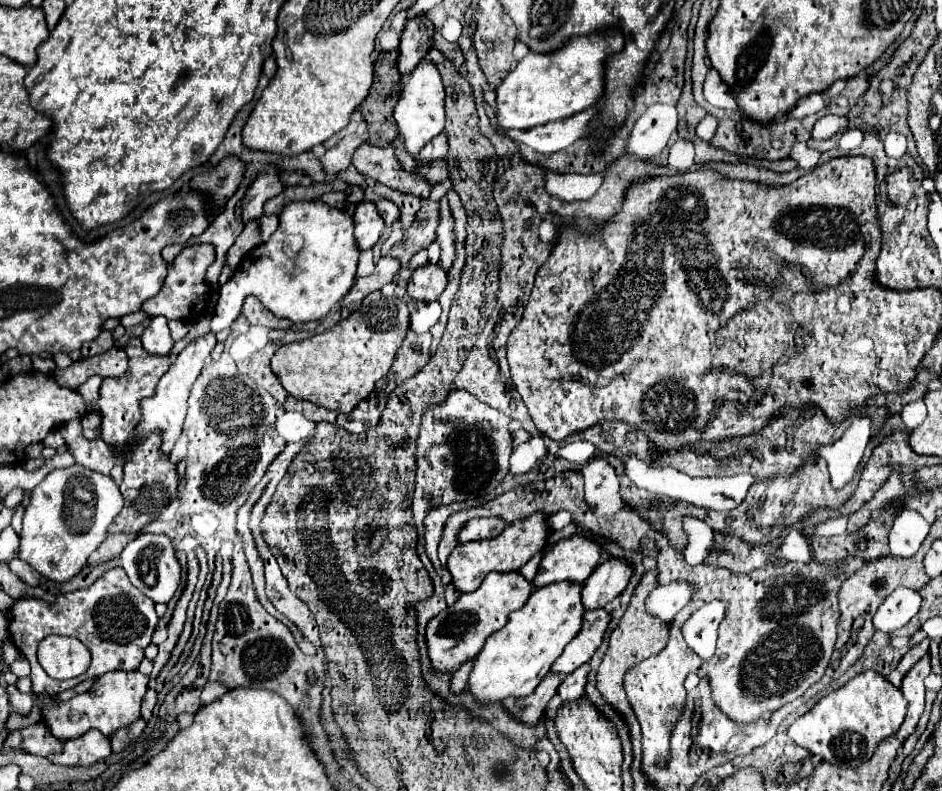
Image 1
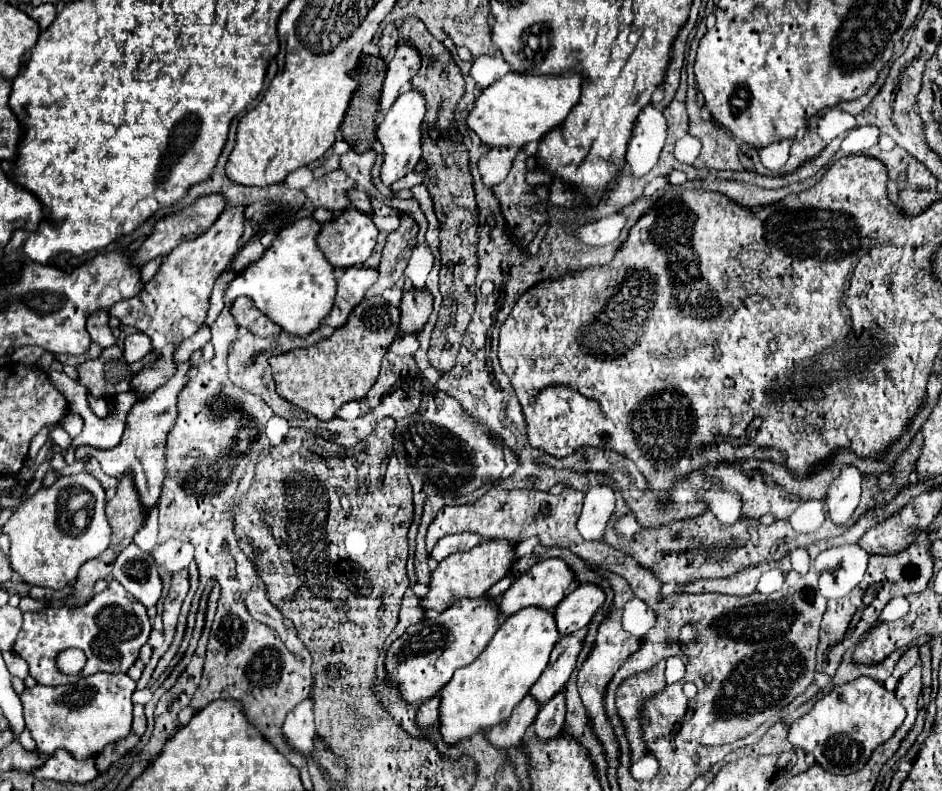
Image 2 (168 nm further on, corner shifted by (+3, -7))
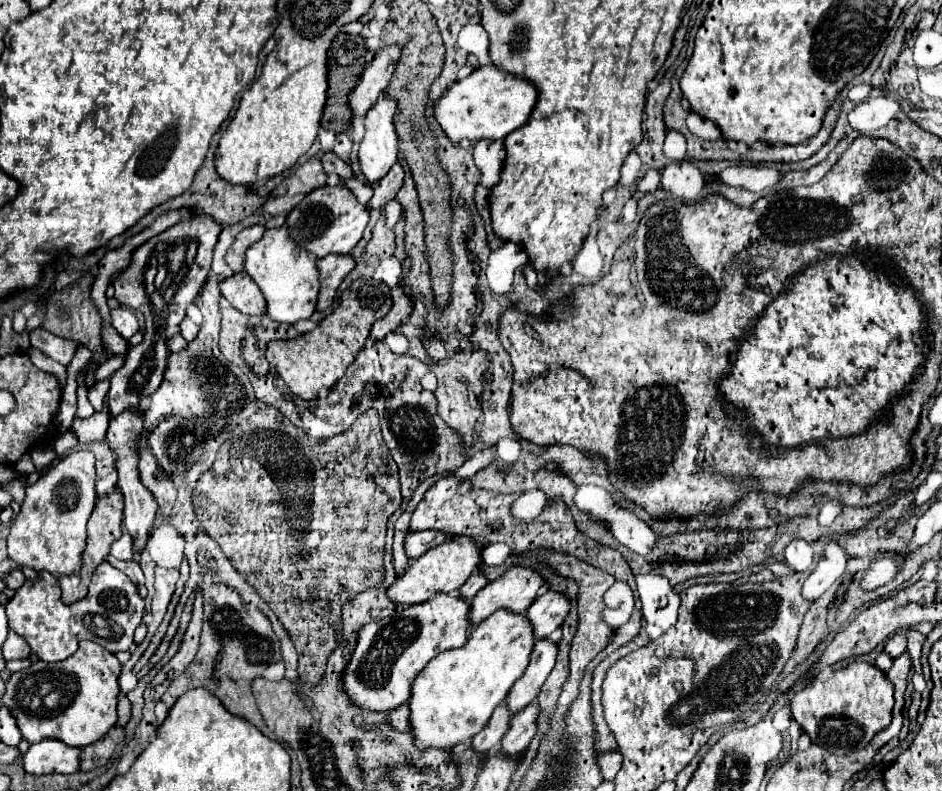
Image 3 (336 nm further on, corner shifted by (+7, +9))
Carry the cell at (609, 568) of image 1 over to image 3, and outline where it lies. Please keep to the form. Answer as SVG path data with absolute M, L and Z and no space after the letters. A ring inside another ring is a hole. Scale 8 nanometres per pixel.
M547 590L541 594L525 612L533 624L535 638L547 638L555 628L559 628L571 610L571 600L565 592Z

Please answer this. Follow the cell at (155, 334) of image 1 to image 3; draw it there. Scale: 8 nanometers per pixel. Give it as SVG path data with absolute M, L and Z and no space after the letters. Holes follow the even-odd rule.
M115 308L111 310L111 318L113 318L113 326L117 328L117 332L129 340L135 332L139 332L139 322L135 318L135 314L131 310L125 308Z

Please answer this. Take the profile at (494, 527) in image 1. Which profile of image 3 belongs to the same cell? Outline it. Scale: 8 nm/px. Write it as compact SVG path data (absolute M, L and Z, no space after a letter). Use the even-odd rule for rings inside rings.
M425 530L425 532L411 532L405 540L405 550L411 558L423 556L427 550L435 548L439 544L439 532L437 530Z

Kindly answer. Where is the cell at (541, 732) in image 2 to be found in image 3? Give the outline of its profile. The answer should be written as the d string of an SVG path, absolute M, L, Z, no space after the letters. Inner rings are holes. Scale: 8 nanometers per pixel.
M529 704L529 708L523 708L521 712L517 712L517 716L511 718L511 728L509 732L503 736L503 750L511 756L521 754L529 742L533 740L535 732L537 732L537 718L539 718L539 708L537 704Z

